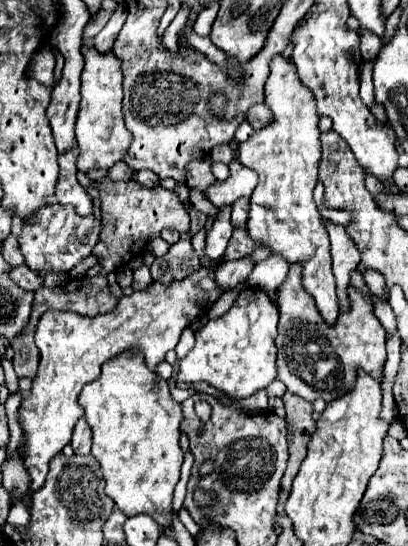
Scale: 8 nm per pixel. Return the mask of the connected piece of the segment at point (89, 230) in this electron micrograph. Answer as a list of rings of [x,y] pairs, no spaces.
[[[49,204],[41,208],[29,224],[23,226],[23,232],[19,236],[21,252],[25,256],[25,264],[41,274],[41,272],[69,272],[73,266],[77,266],[85,256],[89,256],[99,240],[101,222],[95,220],[95,216],[79,216],[75,214],[73,206],[61,206],[61,204]]]

